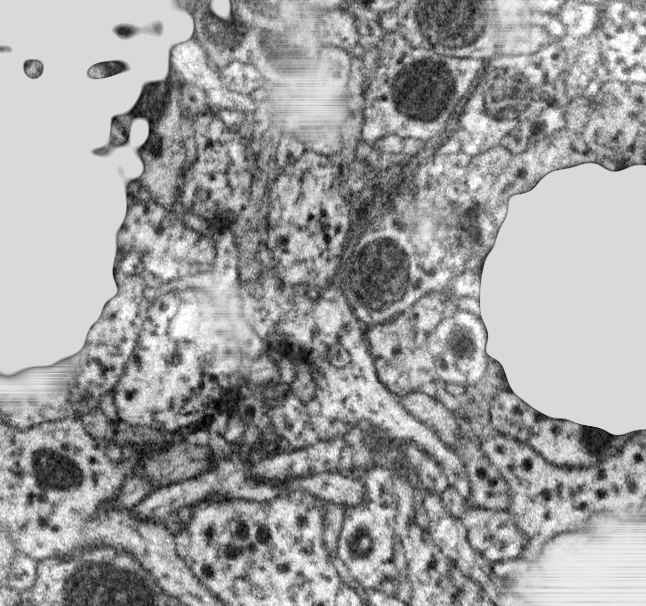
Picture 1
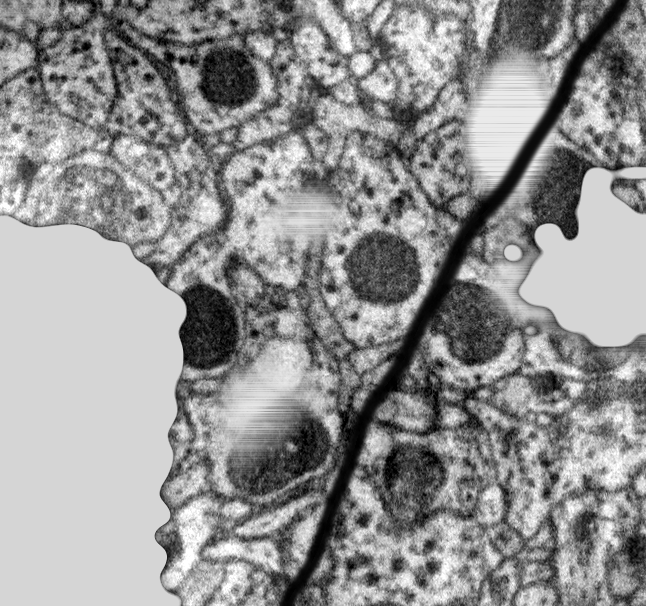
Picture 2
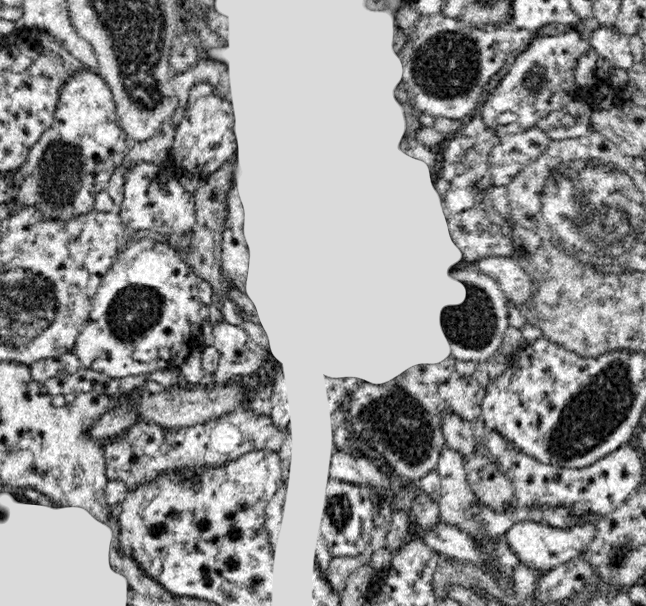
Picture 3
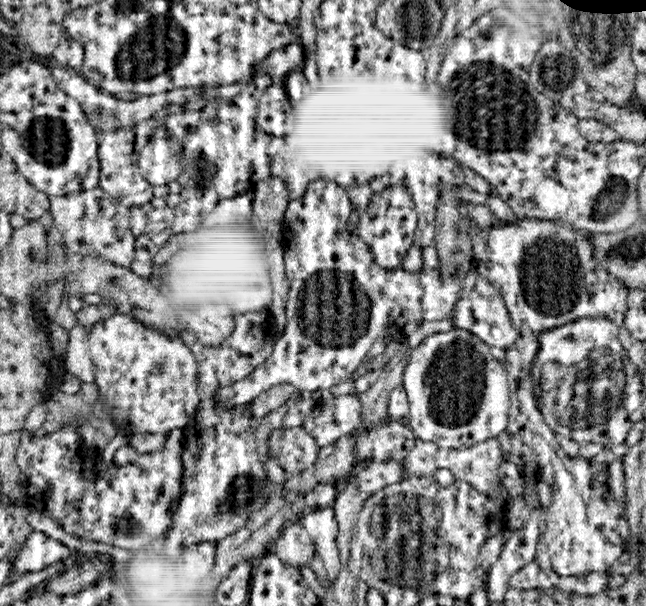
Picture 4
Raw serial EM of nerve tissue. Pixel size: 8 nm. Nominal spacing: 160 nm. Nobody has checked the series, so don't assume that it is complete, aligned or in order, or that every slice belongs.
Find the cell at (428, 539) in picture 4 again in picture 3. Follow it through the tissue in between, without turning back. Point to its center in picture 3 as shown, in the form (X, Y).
(145, 451)

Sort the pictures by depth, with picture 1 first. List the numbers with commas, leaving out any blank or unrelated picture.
1, 3, 2, 4

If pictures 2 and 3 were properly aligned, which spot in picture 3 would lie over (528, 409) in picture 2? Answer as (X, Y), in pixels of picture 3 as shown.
(72, 401)

